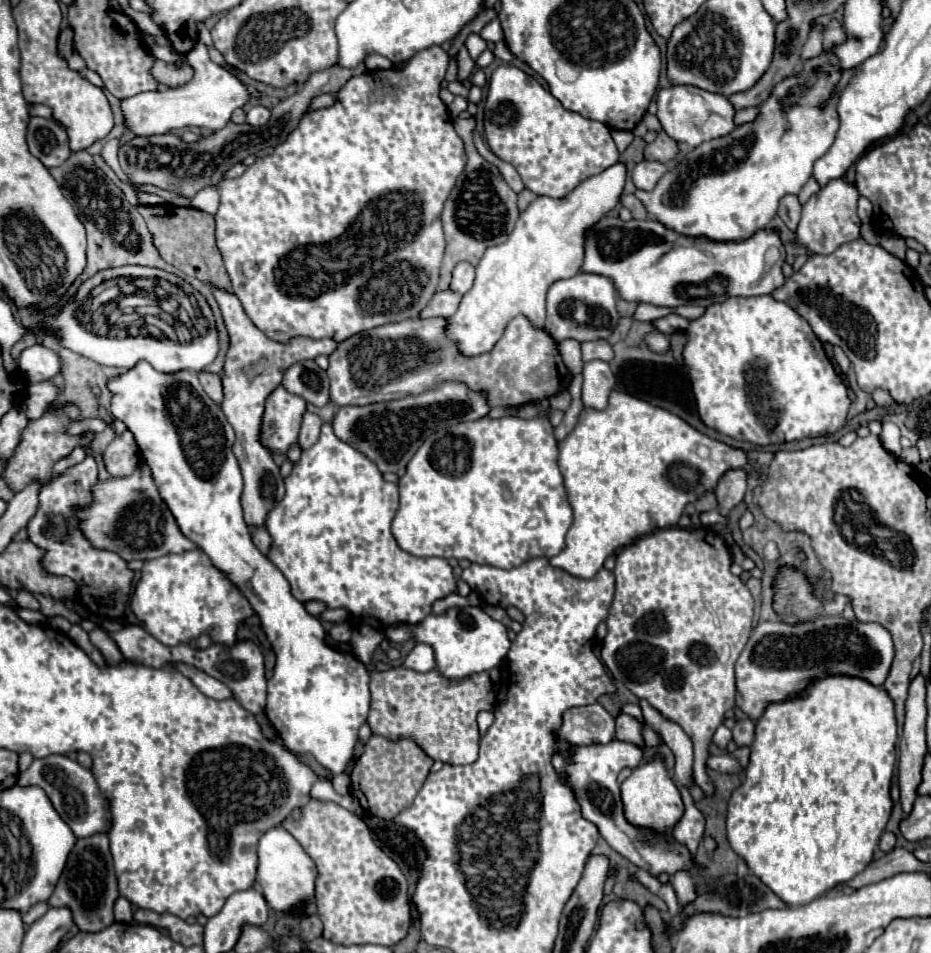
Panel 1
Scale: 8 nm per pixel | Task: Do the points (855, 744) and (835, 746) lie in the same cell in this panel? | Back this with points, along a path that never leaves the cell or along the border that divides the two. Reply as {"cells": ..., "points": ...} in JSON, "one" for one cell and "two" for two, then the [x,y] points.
{"cells":"one","points":[[846,743]]}

